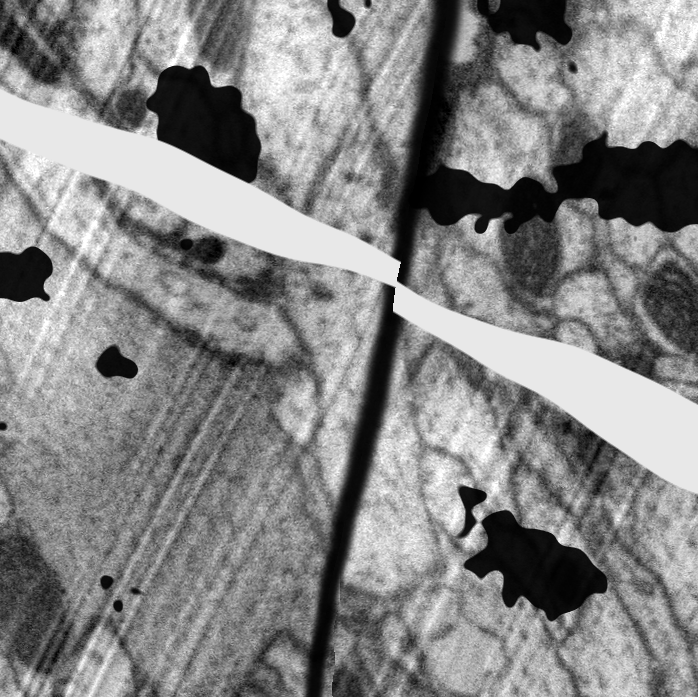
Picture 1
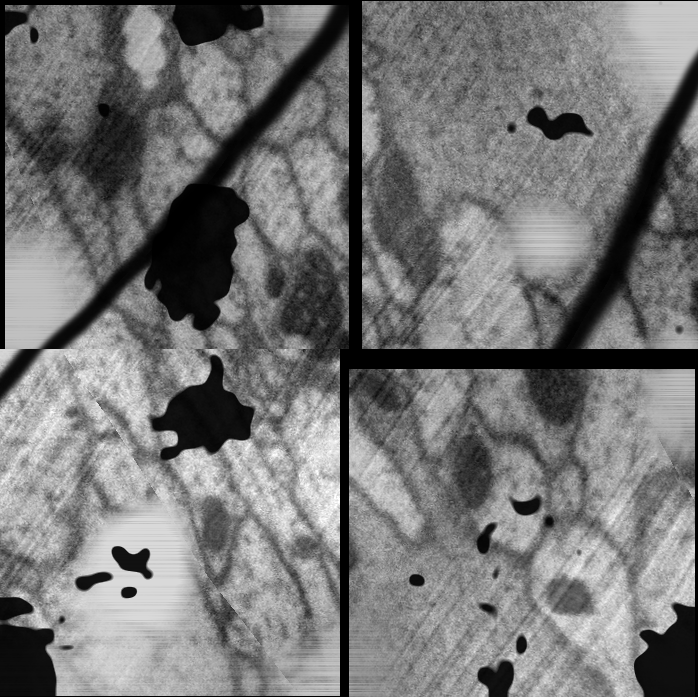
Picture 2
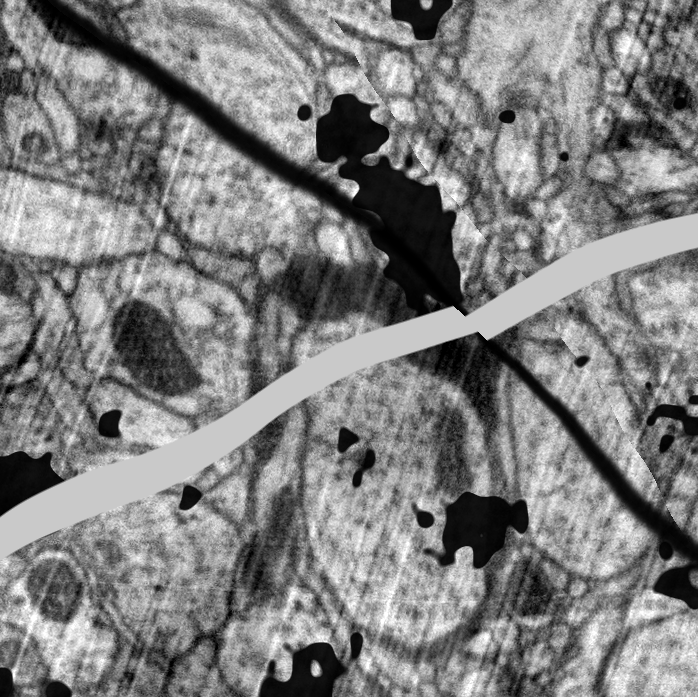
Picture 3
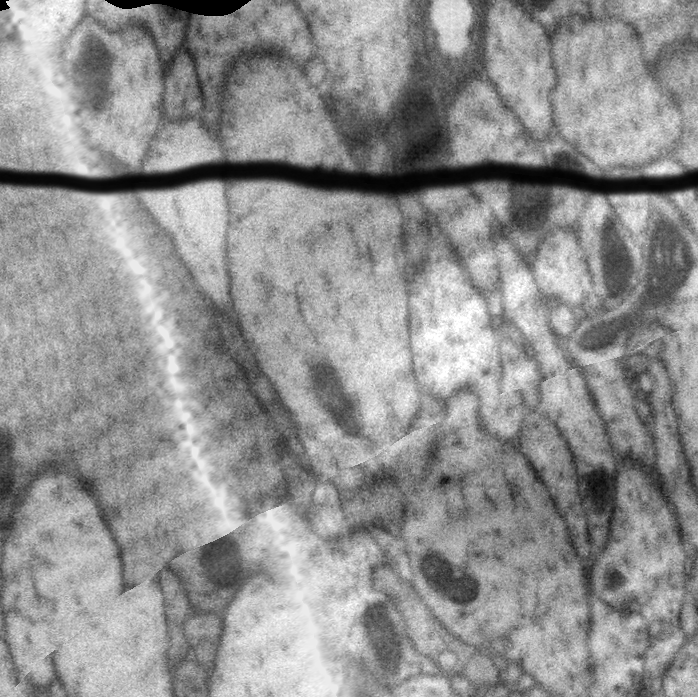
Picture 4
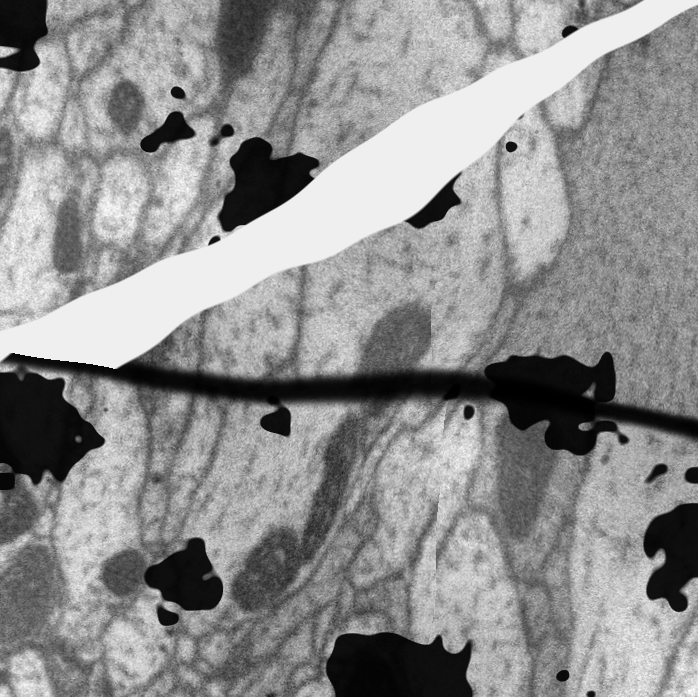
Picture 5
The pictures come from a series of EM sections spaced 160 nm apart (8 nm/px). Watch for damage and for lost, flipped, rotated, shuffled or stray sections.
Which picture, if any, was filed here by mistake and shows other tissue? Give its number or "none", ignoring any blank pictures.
3

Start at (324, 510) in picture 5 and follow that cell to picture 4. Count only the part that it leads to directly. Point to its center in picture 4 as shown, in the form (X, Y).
(490, 557)

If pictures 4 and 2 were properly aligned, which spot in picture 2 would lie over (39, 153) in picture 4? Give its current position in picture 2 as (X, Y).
(407, 500)

